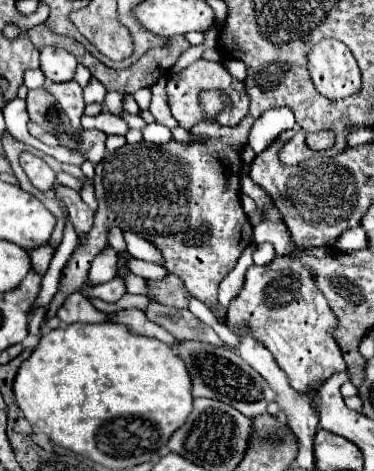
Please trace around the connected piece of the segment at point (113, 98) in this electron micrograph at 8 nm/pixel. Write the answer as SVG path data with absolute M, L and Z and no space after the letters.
M107 92L105 94L105 106L107 106L107 110L111 114L121 112L121 100L123 100L123 94L119 94L119 92Z

